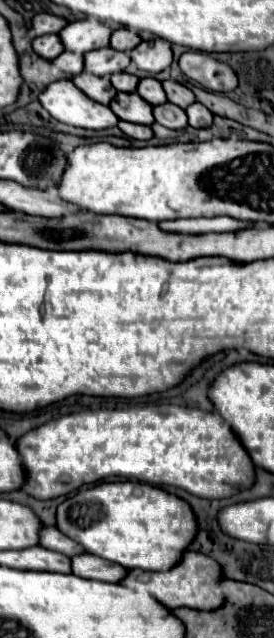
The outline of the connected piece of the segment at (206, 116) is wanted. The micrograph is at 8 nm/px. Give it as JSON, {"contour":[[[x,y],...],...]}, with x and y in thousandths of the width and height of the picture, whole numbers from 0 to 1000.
{"contour":[[[697,161],[682,171],[675,171],[682,183],[690,183],[690,196],[697,199],[763,199],[777,193],[777,177],[748,168],[748,165],[726,165],[726,161]]]}

